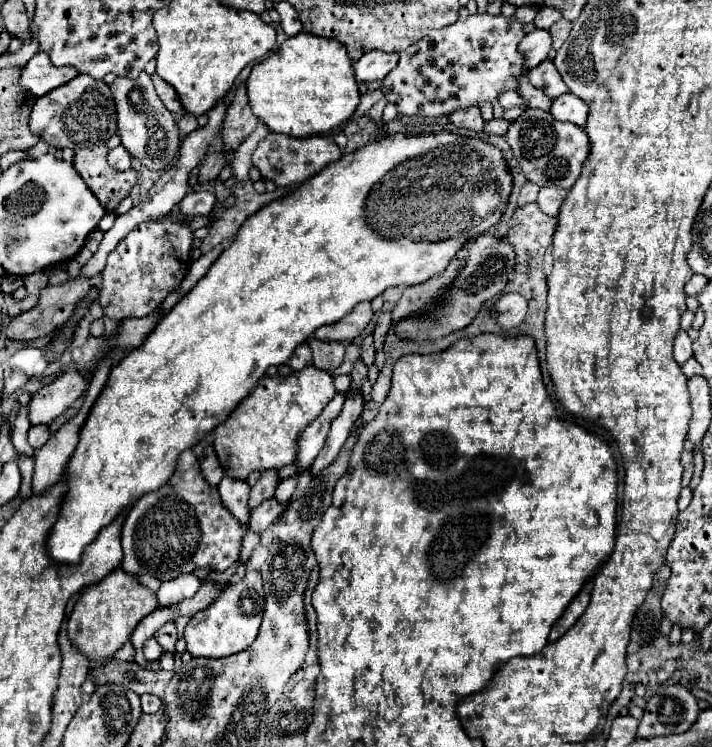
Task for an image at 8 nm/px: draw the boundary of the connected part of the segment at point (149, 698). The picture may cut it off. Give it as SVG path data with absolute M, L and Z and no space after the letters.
M141 695L143 713L157 713L161 709L161 699L155 695Z

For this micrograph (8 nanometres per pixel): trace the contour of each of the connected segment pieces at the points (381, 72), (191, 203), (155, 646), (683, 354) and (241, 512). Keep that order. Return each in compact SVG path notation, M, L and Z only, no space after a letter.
M369 51L365 53L359 61L353 63L355 69L355 77L357 81L381 81L389 75L389 71L393 71L395 63L399 61L397 53L385 53L385 51Z
M189 191L183 201L177 205L179 215L193 217L193 215L209 215L215 205L215 195L209 191Z
M151 637L151 639L145 643L143 653L145 653L145 657L147 657L149 661L155 661L155 659L161 657L161 647L159 647L159 643L157 643L155 637Z
M681 329L677 333L675 341L673 341L673 355L675 355L675 361L679 365L683 365L693 355L693 351L691 351L691 339L689 339L689 335L687 335L685 329Z
M223 477L217 489L219 489L219 497L223 499L223 507L227 507L227 511L231 511L235 519L239 519L241 523L247 523L249 521L247 501L249 501L249 491L251 491L249 485L245 481Z

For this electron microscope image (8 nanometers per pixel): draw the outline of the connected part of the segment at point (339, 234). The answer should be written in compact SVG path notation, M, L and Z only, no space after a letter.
M393 133L393 135L383 135L381 139L369 141L367 145L359 147L357 151L343 155L335 163L327 163L327 167L323 167L323 171L313 175L307 183L301 183L295 189L295 193L275 199L267 207L263 207L255 215L251 215L251 219L247 219L247 223L243 223L243 227L239 229L239 233L237 233L235 241L229 245L229 249L225 249L219 255L219 259L209 267L205 277L201 277L197 281L197 285L185 297L181 297L181 301L159 321L159 325L147 337L147 341L111 369L107 385L101 391L99 399L95 401L95 405L93 405L93 409L79 433L79 445L77 445L73 457L69 459L69 465L65 471L65 481L67 481L69 491L63 499L59 519L57 519L55 527L51 529L51 535L47 541L47 549L49 549L51 557L57 559L59 563L77 563L83 549L99 535L99 531L103 527L107 527L121 511L131 507L145 493L157 491L159 487L163 487L175 471L177 455L181 455L181 451L197 445L207 433L211 433L219 423L223 423L229 417L229 413L237 407L237 403L243 401L243 397L249 395L249 391L265 375L267 367L287 363L289 357L293 355L295 347L299 347L299 343L305 343L309 339L309 335L315 333L317 327L337 323L347 313L351 313L351 309L357 303L373 301L387 287L417 285L417 283L423 283L423 281L443 273L465 243L469 243L471 239L475 239L477 235L485 233L487 229L491 229L493 225L499 223L499 219L507 211L511 189L513 189L513 175L511 175L511 169L505 161L501 149L479 139L479 137L463 137L463 135L455 135L455 133L421 133L421 135Z

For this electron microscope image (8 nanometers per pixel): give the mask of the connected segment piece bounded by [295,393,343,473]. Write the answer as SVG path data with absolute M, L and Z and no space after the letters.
M335 393L335 397L323 409L323 413L303 431L303 435L299 439L299 451L297 451L297 457L295 457L297 473L301 473L301 471L311 467L313 459L319 455L319 451L321 451L321 447L325 443L325 437L329 433L331 421L339 415L341 407L343 407L343 395Z

